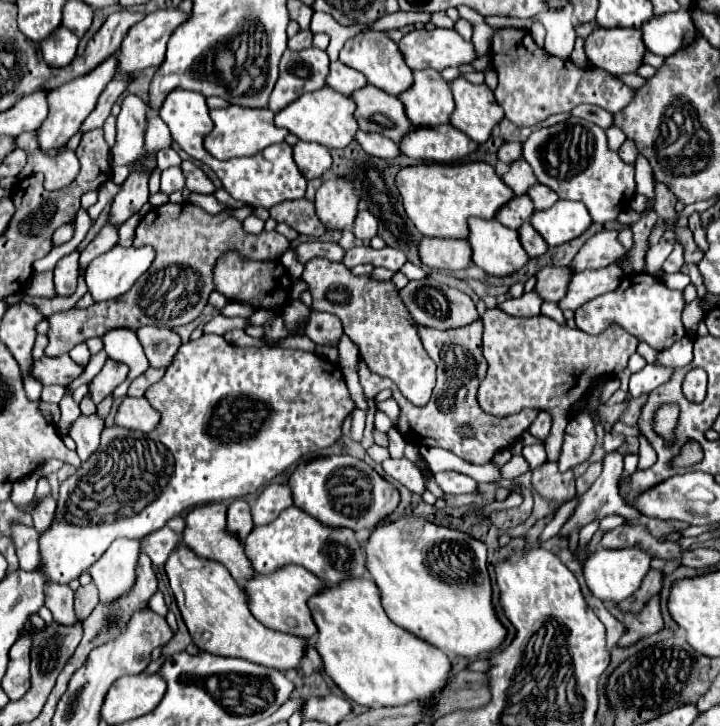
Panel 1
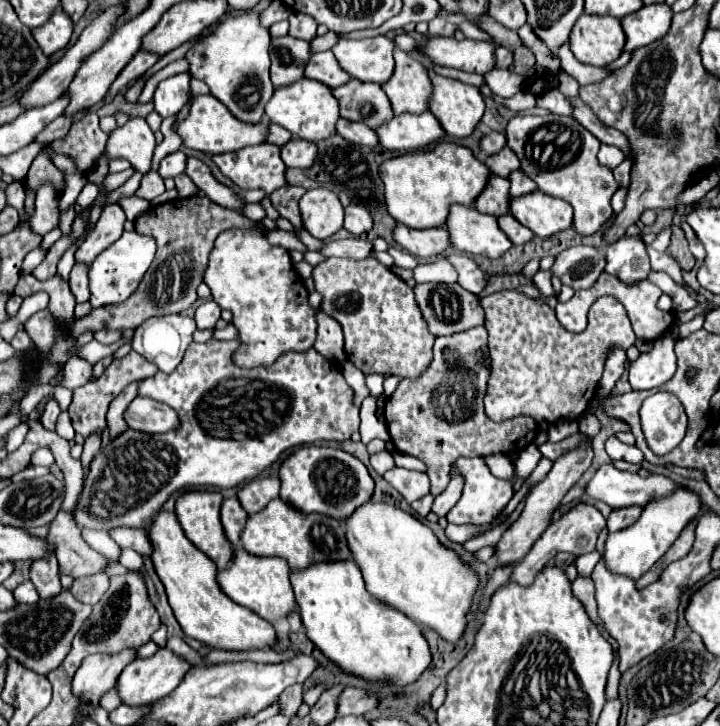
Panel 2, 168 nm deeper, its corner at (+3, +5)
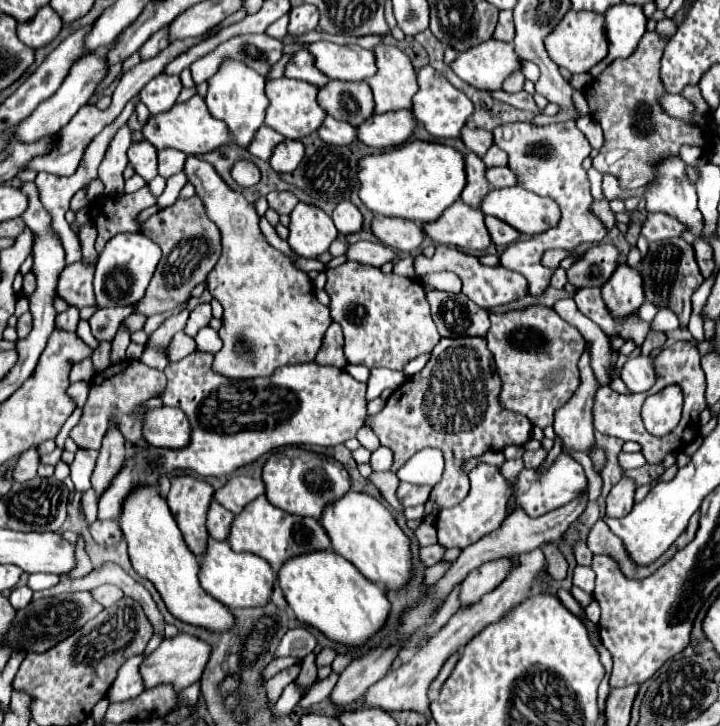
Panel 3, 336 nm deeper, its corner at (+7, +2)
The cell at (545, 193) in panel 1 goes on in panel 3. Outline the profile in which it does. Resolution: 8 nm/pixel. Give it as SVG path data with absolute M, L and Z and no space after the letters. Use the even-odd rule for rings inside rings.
M488 168L486 170L486 180L488 180L490 188L516 186L516 176L508 168Z

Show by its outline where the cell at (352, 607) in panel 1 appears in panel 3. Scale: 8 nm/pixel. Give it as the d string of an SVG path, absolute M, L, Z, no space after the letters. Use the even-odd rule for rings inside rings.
M334 550L308 552L306 556L286 560L278 570L278 582L300 622L318 628L330 640L346 646L364 644L384 626L390 612L384 588L362 576L352 562Z

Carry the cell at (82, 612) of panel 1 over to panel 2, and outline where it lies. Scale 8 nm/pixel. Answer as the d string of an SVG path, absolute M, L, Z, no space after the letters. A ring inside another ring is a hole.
M96 573L92 577L80 577L74 579L74 585L70 587L70 593L88 605L94 605L102 593L108 589L108 575L106 573Z

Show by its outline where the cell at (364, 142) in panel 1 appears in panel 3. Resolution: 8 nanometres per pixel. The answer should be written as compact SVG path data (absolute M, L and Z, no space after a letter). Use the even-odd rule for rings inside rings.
M326 116L324 126L318 128L318 136L328 144L342 146L356 140L356 128L350 126L348 122L340 122L340 120L334 120L332 116Z

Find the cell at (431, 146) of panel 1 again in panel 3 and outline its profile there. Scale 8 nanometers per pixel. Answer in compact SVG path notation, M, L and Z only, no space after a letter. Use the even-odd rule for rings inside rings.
M410 110L374 114L356 128L358 140L370 148L392 148L404 144L416 128L416 118Z

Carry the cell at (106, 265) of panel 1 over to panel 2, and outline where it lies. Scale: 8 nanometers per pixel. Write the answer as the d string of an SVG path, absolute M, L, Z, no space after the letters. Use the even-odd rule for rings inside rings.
M124 231L118 241L114 241L96 261L90 265L90 303L92 307L102 307L110 303L126 301L138 287L142 275L150 267L156 253L154 237L138 235L136 231Z

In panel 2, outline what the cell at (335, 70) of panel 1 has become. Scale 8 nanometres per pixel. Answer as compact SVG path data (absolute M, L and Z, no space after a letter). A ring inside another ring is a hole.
M322 51L322 53L314 53L306 65L306 77L308 79L316 79L332 89L348 83L352 79L350 73L344 73L344 69L340 69L336 57L330 51Z

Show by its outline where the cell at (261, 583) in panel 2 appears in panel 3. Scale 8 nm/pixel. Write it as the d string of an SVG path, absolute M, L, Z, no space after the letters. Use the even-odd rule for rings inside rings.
M214 538L208 540L208 548L204 556L200 556L200 586L226 608L252 608L268 602L274 586L274 572L270 564L256 554L234 552L228 542L218 542Z

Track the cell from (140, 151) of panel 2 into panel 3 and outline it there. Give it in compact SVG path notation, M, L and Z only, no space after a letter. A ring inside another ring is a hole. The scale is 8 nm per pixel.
M134 142L128 150L128 160L132 164L132 168L136 170L136 174L140 174L144 180L152 180L154 176L158 176L156 170L156 148L152 148L152 144L144 142Z

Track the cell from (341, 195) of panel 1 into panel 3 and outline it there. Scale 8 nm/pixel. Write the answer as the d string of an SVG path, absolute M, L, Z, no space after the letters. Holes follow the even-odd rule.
M298 202L290 214L290 234L286 238L290 250L298 258L316 260L320 254L328 252L330 244L336 240L338 230L332 218L320 208Z

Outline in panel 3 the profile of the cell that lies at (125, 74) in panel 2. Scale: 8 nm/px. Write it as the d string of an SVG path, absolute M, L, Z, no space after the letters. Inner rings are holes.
M168 26L160 28L156 34L152 34L148 38L148 42L140 48L140 54L142 54L142 60L148 60L152 56L156 56L162 48L166 48L170 44L170 38L168 38Z

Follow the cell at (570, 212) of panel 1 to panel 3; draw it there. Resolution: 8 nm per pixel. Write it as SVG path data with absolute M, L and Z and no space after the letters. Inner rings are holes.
M520 186L490 190L480 210L516 228L520 234L540 234L560 220L560 208L552 200L536 196Z

